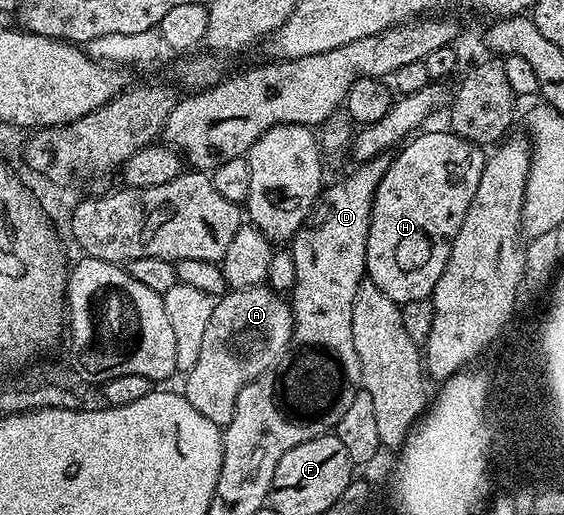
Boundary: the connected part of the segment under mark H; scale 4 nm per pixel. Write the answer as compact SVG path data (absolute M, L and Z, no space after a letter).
M425 132L412 136L398 150L400 153L395 153L391 157L391 166L385 171L375 192L369 223L366 276L400 307L410 301L428 300L435 289L437 279L441 279L441 271L445 271L453 239L461 227L461 222L465 220L465 211L469 211L469 203L473 203L477 183L481 183L481 171L485 160L484 150L480 146L461 139L453 132Z

